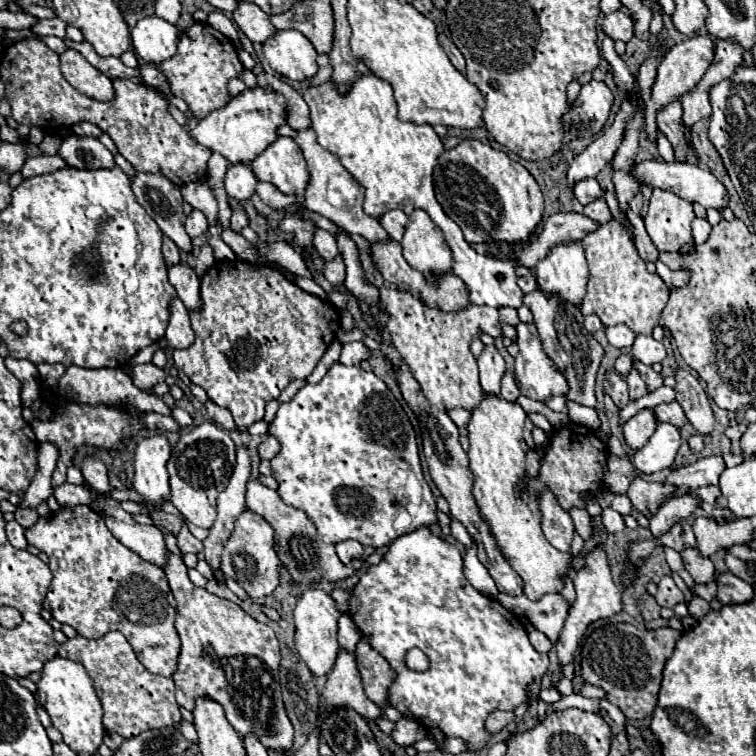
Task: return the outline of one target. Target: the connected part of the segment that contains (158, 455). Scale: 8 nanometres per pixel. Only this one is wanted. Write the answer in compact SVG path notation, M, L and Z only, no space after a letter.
M153 434L143 438L135 448L135 476L133 476L133 488L143 498L149 498L145 508L155 510L163 500L169 500L169 474L167 474L167 460L171 454L171 444L165 434Z

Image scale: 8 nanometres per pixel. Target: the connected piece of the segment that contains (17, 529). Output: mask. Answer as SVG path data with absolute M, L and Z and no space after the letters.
M7 522L7 540L19 548L19 550L25 550L29 544L27 544L27 538L25 538L25 528L19 524L19 522Z

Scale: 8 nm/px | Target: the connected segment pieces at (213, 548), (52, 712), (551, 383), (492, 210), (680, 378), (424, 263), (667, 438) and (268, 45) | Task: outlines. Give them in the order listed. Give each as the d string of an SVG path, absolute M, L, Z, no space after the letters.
M247 446L237 448L237 464L227 488L217 496L217 520L209 528L209 536L203 540L205 544L205 560L211 566L217 580L223 580L219 572L219 556L223 550L223 542L233 530L235 518L247 508L245 506L245 484L251 478L251 456Z
M53 656L51 660L45 662L41 680L37 682L37 686L29 678L21 678L19 684L29 688L33 694L37 692L39 704L47 710L53 726L63 734L63 742L71 750L87 752L87 754L97 752L99 744L103 742L103 734L105 734L105 728L101 722L103 706L99 702L91 676L85 672L85 668L79 662L61 658L61 656Z
M519 322L515 326L515 330L517 330L515 342L519 346L519 356L515 358L515 378L521 384L521 394L527 398L533 398L533 400L541 400L541 402L545 402L545 398L549 398L549 396L565 396L569 390L569 382L567 382L565 374L555 366L555 362L545 352L537 326L533 322L529 322L529 324Z
M465 138L459 146L445 150L433 170L435 196L445 214L459 224L469 244L523 242L543 216L543 194L535 178L505 152L475 138Z
M681 368L675 370L675 380L677 380L675 386L677 402L683 406L689 422L697 428L697 432L711 434L715 418L701 382L697 380L697 376L691 376L689 370L681 370Z
M413 210L409 214L409 224L405 228L401 246L403 258L415 270L427 276L451 272L451 248L445 244L443 232L433 224L425 210Z
M661 422L649 442L635 452L633 466L643 474L669 468L681 446L681 430L669 422Z
M277 30L263 44L263 54L271 68L289 80L305 80L317 74L317 50L299 30Z

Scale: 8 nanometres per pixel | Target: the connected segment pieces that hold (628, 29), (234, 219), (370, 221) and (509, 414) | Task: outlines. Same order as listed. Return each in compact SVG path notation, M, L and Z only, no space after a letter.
M621 10L607 14L601 28L613 40L623 40L627 43L633 38L633 20L627 14L623 14Z
M235 202L235 204L231 206L231 210L233 210L233 214L231 214L231 228L233 228L235 232L239 232L243 226L249 224L249 216L247 216L245 208L243 208L239 202Z
M307 128L303 132L297 134L295 142L299 144L299 148L303 150L303 156L307 160L307 168L309 168L309 184L305 188L305 208L325 216L327 220L331 220L333 224L337 224L339 228L343 228L345 232L351 234L359 234L369 242L379 242L379 240L387 240L389 234L381 228L379 220L369 216L363 210L363 200L365 200L365 188L351 176L351 172L341 164L341 158L333 152L329 152L327 148L323 148L317 142L317 134L313 132L313 128Z
M483 394L477 408L471 410L469 430L469 470L473 474L473 496L485 514L491 532L513 570L523 578L523 590L529 600L541 600L549 592L563 588L563 576L571 566L571 554L555 550L541 532L541 512L537 500L527 492L517 498L515 486L525 476L527 444L523 440L523 424L527 414L515 402L503 396Z

